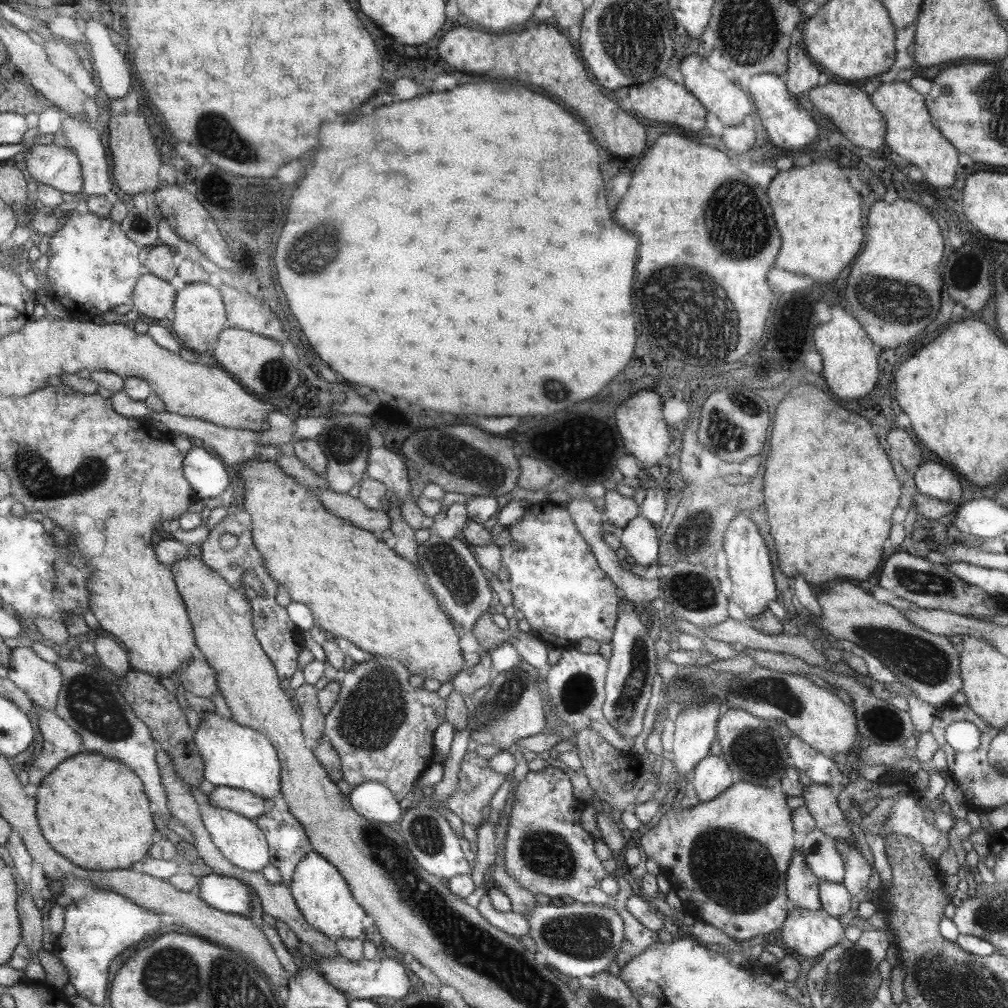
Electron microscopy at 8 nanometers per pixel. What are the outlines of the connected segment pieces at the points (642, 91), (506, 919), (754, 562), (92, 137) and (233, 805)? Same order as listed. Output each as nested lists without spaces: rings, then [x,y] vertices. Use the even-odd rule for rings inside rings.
[[[654,78],[644,85],[632,86],[630,92],[630,100],[632,100],[632,108],[644,118],[650,120],[658,120],[660,122],[672,122],[672,124],[680,124],[686,130],[698,132],[698,130],[705,130],[707,108],[695,98],[691,91],[684,88],[685,85],[680,86],[668,78]]]
[[[490,886],[486,887],[485,891],[486,893],[482,896],[478,908],[476,908],[480,910],[484,918],[487,918],[488,922],[491,922],[495,927],[499,927],[500,930],[507,931],[508,934],[516,935],[518,938],[529,936],[528,919],[522,913],[496,910],[490,902]]]
[[[740,512],[724,532],[723,549],[727,554],[728,572],[732,579],[731,599],[746,613],[748,619],[762,615],[768,609],[769,602],[778,599],[770,554],[756,526],[758,524],[750,518],[750,514]]]
[[[68,115],[65,119],[64,132],[67,140],[72,144],[72,148],[80,155],[83,163],[83,172],[85,175],[85,190],[83,194],[88,197],[113,195],[112,188],[114,188],[114,167],[108,164],[108,150],[106,144],[100,136],[100,132],[94,128],[94,124],[87,118],[87,116],[73,116]]]
[[[217,786],[210,793],[209,798],[212,806],[238,812],[250,819],[262,817],[269,808],[269,804],[264,798],[252,794],[250,790],[228,788],[228,786]]]

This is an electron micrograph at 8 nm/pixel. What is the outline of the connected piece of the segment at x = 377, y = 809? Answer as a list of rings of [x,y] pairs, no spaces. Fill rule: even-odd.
[[[364,782],[349,794],[351,805],[372,822],[399,822],[404,813],[392,791],[380,782]]]

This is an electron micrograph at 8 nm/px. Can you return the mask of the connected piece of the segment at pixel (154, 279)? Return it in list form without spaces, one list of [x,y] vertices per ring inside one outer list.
[[[147,273],[139,278],[130,303],[138,310],[143,319],[148,321],[154,321],[150,318],[164,320],[168,316],[168,312],[173,312],[172,308],[175,308],[174,294],[176,292],[168,284],[168,280]]]

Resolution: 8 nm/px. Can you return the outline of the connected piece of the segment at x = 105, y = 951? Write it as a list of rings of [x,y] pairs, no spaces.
[[[106,889],[76,900],[67,908],[66,928],[58,938],[56,953],[70,970],[71,982],[77,988],[77,994],[96,1005],[103,1005],[108,1000],[112,962],[134,942],[152,938],[163,926],[160,919],[162,914],[154,913],[128,897]]]

